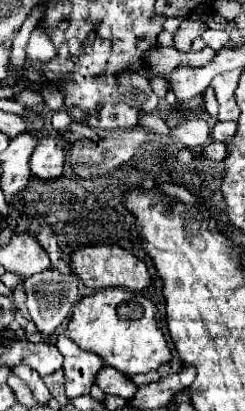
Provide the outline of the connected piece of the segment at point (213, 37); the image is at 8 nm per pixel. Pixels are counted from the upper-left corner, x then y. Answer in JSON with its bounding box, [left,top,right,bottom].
[203,31,229,51]

